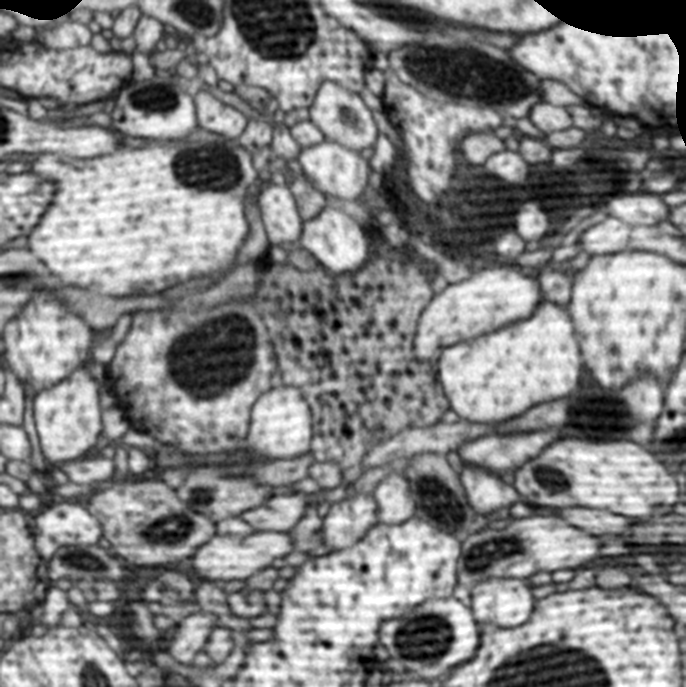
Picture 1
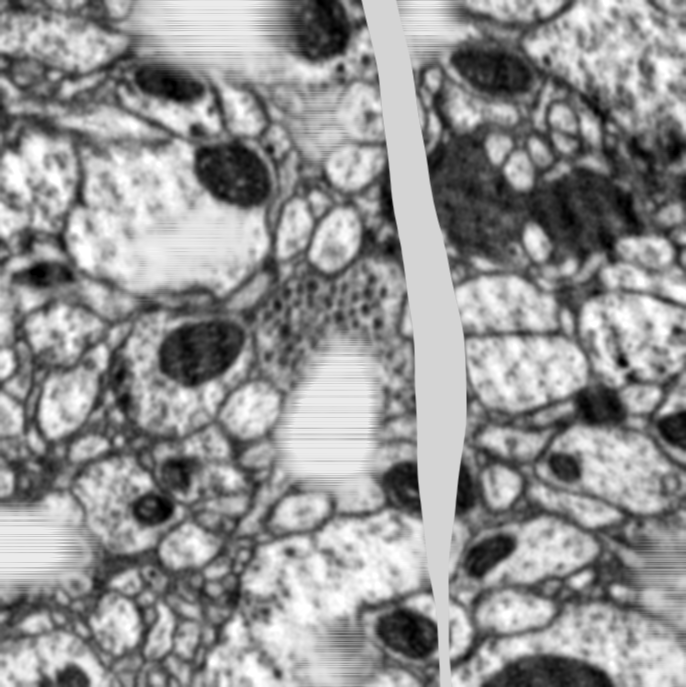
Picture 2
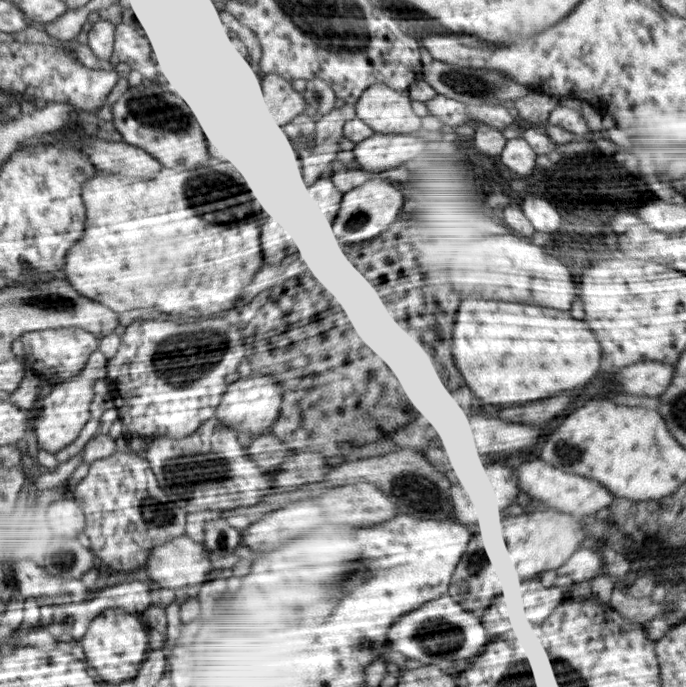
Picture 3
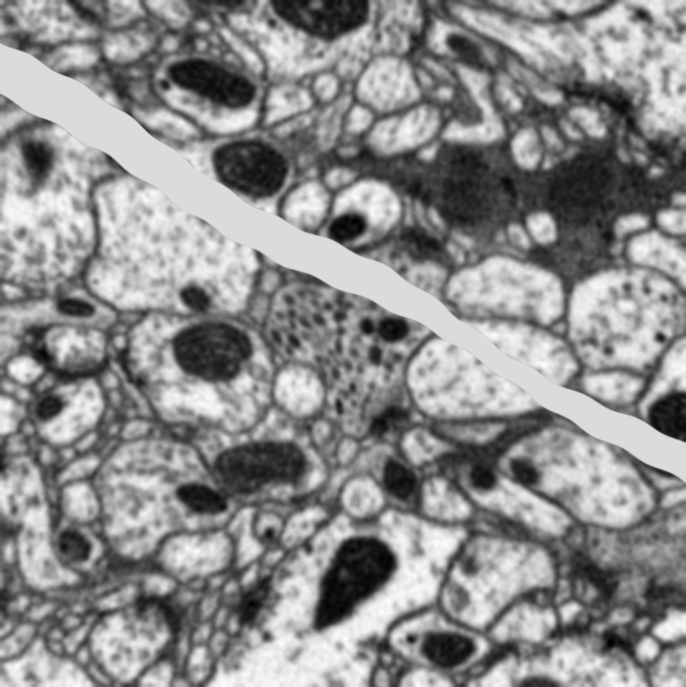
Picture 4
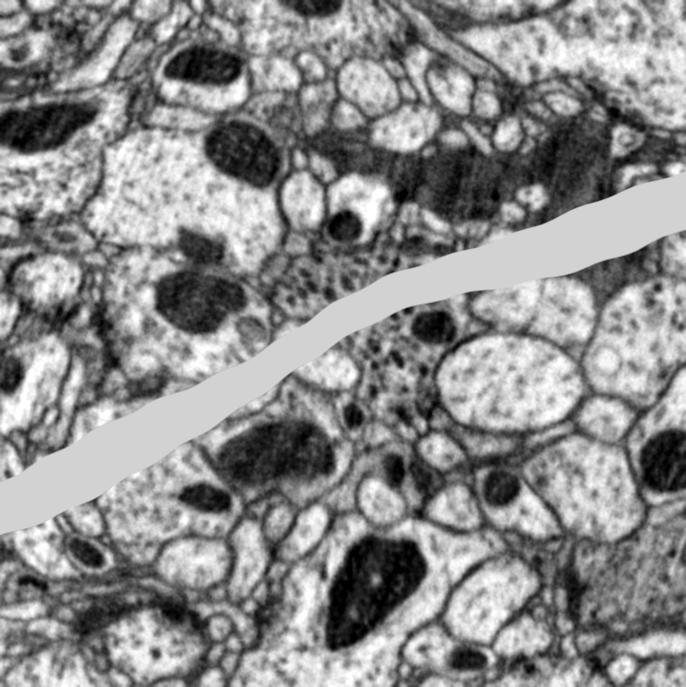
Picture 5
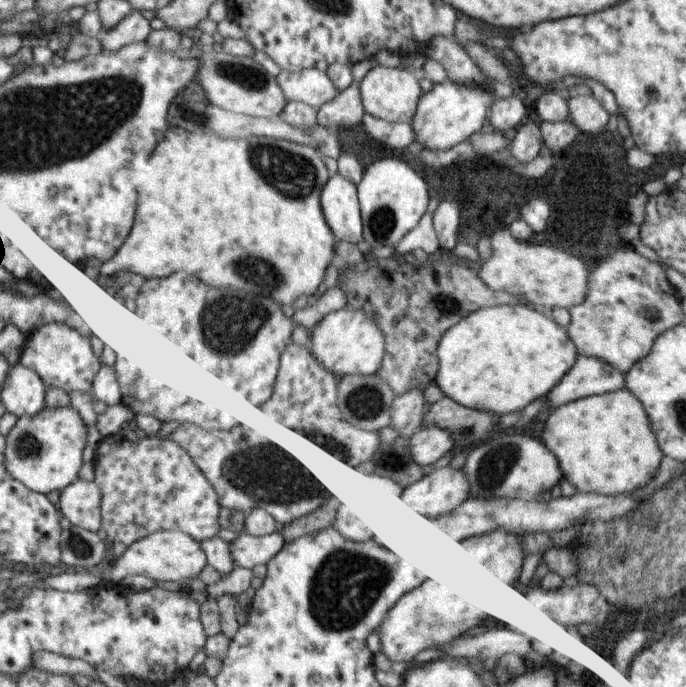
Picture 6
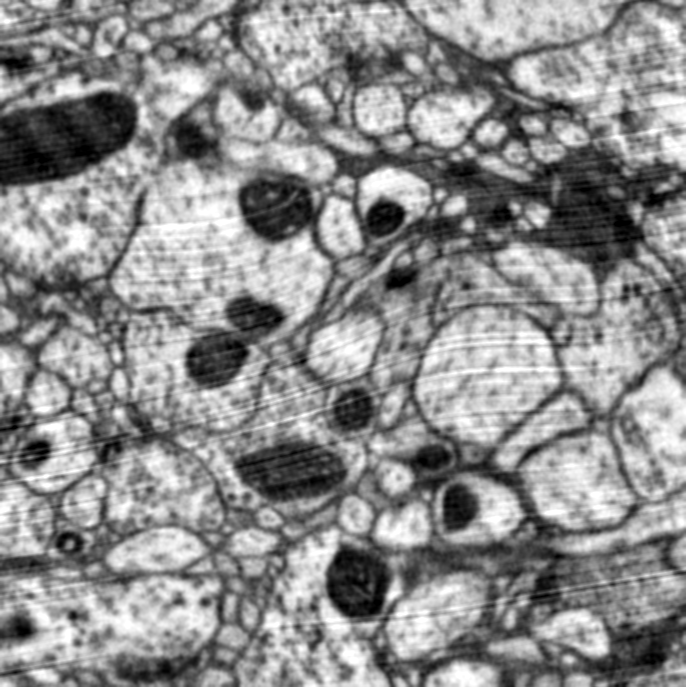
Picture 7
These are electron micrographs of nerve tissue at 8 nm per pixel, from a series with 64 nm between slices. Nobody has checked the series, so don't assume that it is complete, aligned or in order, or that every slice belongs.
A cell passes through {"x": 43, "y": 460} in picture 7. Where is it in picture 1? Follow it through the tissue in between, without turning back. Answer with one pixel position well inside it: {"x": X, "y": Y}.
{"x": 66, "y": 420}

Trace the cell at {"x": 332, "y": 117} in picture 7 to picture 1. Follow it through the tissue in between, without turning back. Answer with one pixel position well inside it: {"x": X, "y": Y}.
{"x": 214, "y": 117}

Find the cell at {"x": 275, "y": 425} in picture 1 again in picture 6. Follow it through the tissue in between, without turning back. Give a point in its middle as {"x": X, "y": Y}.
{"x": 349, "y": 343}

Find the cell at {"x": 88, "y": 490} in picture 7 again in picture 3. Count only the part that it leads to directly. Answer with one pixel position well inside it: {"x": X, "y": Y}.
{"x": 66, "y": 518}

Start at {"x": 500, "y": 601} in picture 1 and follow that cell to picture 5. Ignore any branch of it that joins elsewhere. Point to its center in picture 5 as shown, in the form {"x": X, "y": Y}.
{"x": 523, "y": 638}

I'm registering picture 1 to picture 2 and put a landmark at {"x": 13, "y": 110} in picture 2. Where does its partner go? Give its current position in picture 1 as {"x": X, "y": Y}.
{"x": 17, "y": 136}

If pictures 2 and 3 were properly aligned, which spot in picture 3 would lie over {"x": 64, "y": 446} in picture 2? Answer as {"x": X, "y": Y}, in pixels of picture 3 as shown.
{"x": 68, "y": 453}

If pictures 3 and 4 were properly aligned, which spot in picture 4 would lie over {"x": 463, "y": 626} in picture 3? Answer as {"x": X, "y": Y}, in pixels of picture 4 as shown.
{"x": 459, "y": 635}

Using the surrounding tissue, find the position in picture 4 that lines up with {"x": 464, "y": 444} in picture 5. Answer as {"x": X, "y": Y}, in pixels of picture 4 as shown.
{"x": 432, "y": 438}

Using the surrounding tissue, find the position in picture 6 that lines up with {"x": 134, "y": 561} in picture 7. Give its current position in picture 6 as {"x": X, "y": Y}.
{"x": 137, "y": 566}

